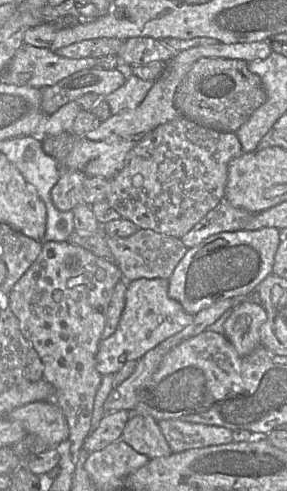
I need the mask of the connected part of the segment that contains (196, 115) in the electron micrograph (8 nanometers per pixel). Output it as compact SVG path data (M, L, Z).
M217 57L196 61L174 95L174 105L181 116L223 132L236 132L266 101L263 83L258 75L249 71L247 62Z

